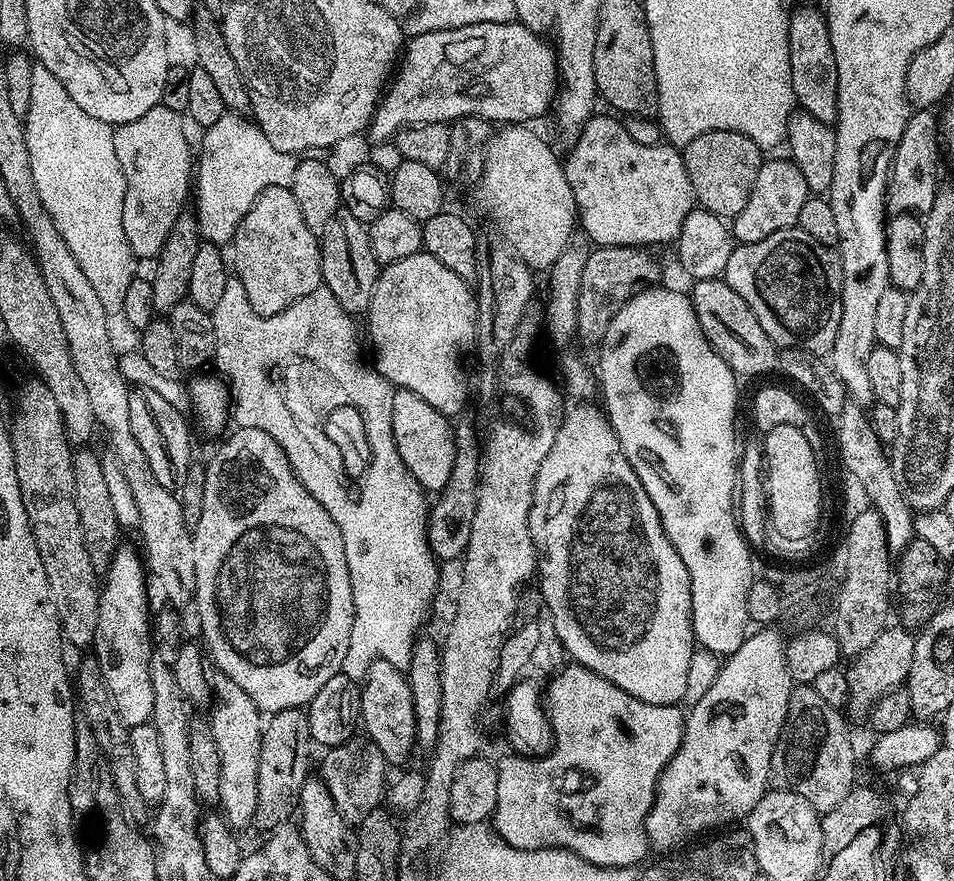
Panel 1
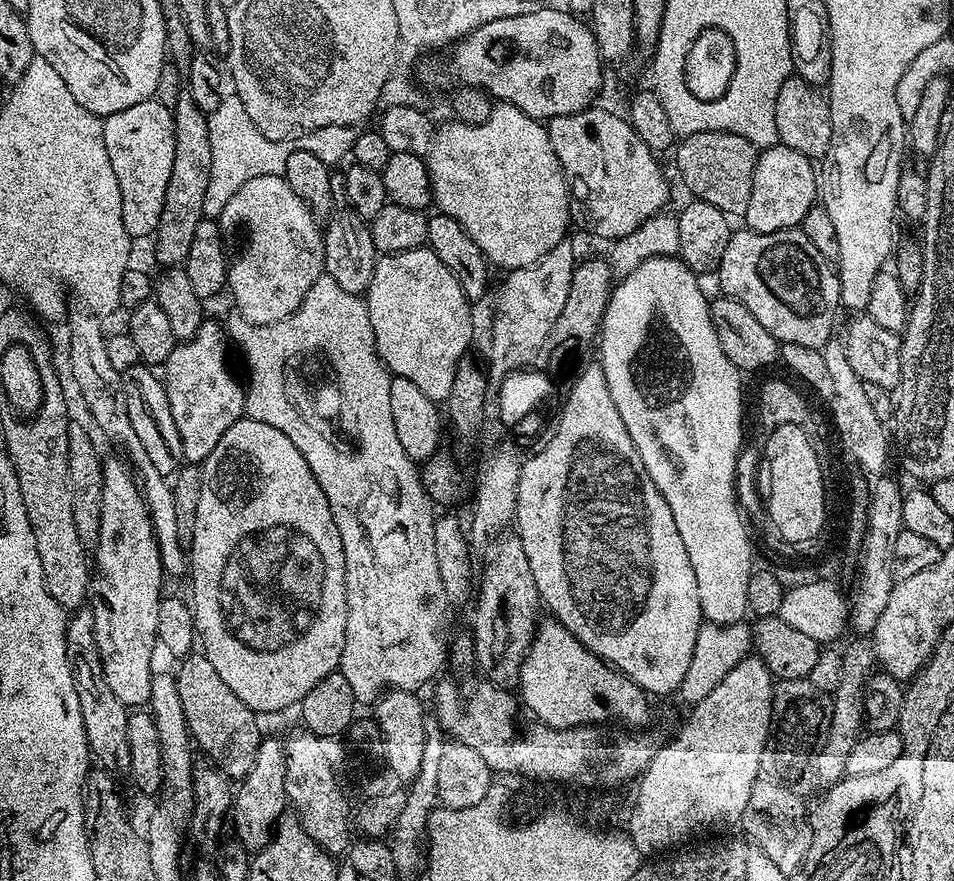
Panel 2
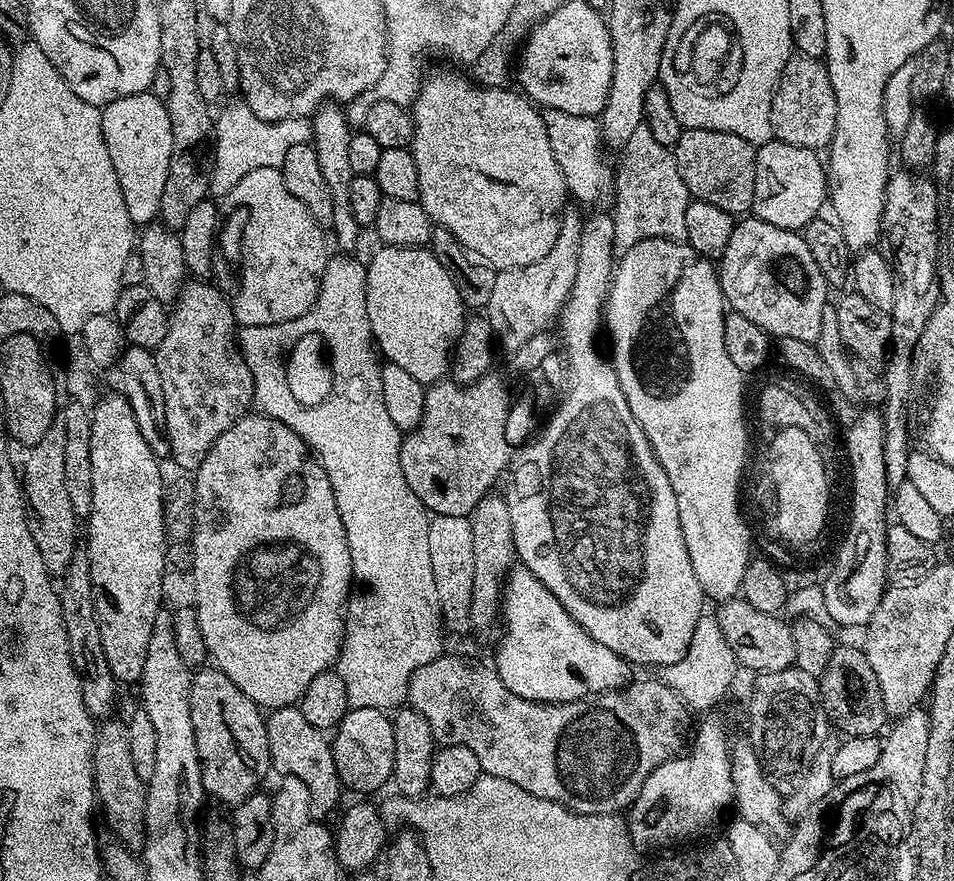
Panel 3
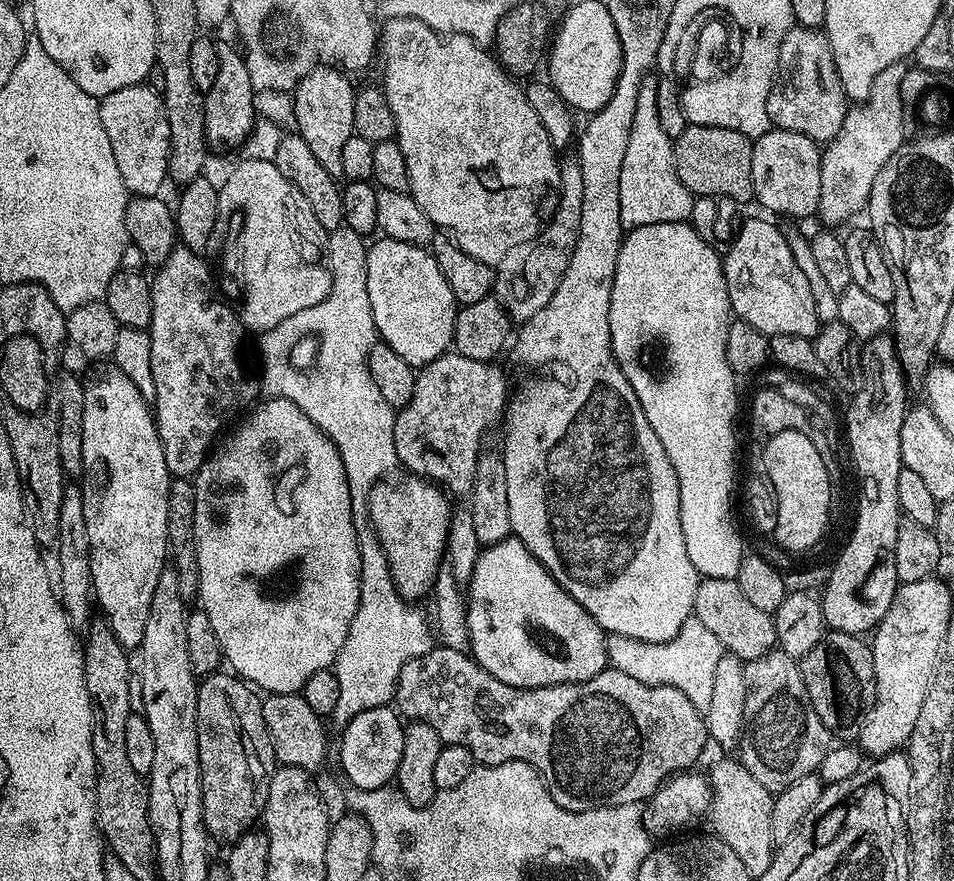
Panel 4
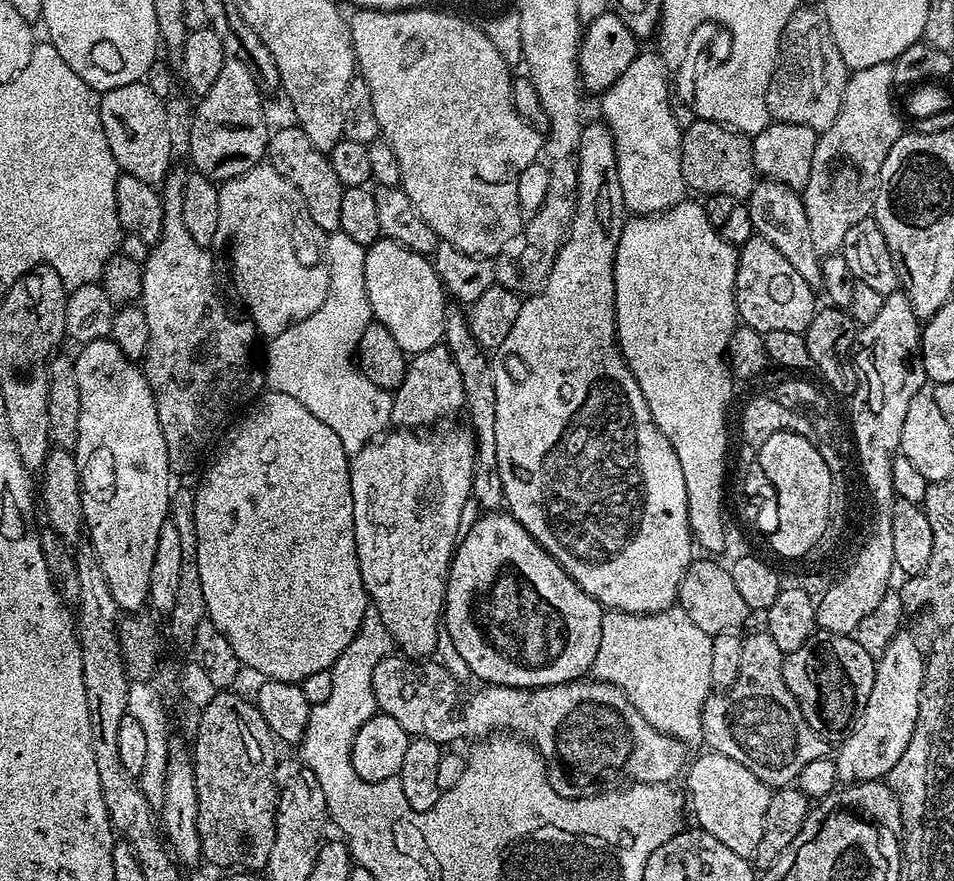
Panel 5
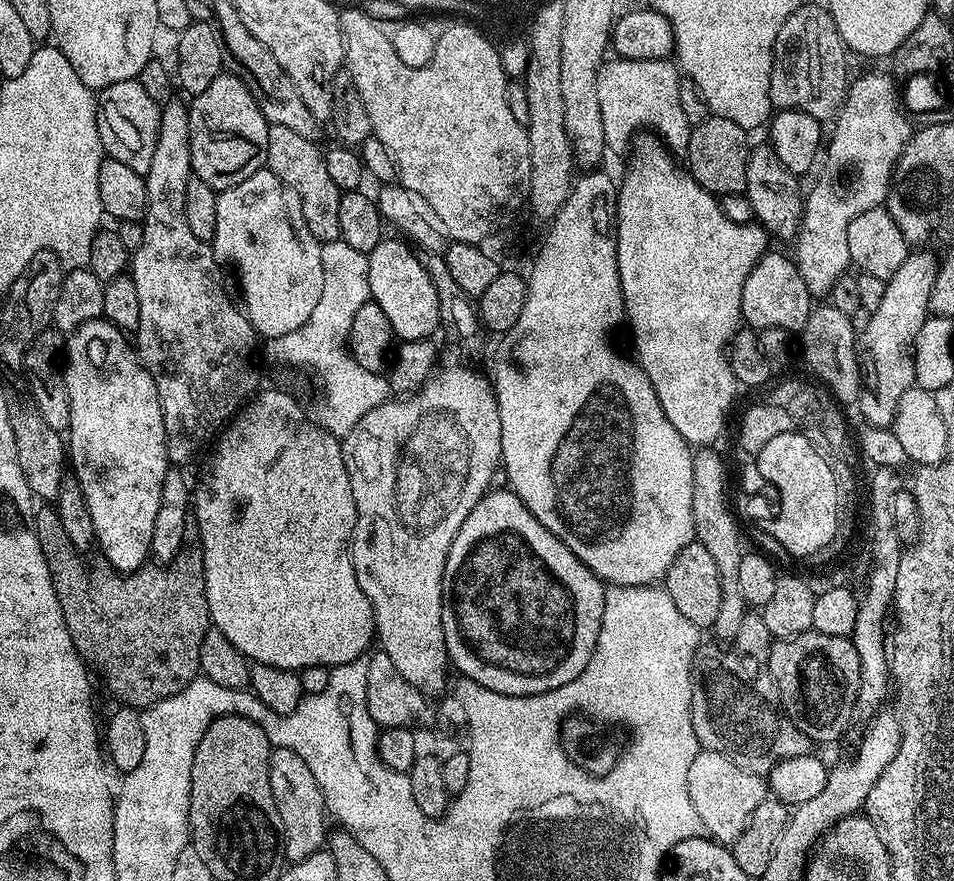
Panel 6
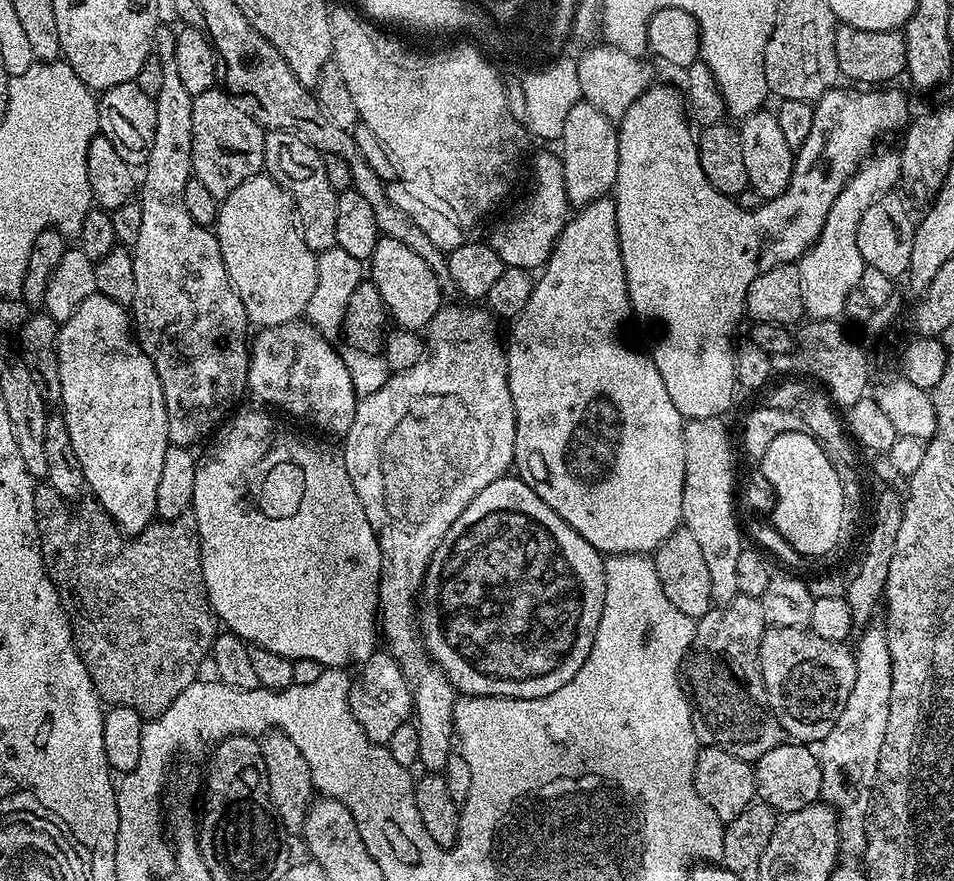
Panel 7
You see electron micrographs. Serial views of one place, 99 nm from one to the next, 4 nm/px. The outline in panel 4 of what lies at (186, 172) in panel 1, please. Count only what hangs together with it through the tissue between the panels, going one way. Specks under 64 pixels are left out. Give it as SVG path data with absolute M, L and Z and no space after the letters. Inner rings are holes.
M147 83L135 84L134 86L126 86L122 90L114 90L114 94L106 94L99 97L100 101L100 117L102 118L102 130L106 130L106 138L110 138L110 150L114 150L114 162L118 162L118 171L122 173L122 182L126 186L126 190L132 196L160 196L162 190L160 187L166 184L168 180L168 159L170 158L170 122L166 122L166 106L161 93L149 88Z

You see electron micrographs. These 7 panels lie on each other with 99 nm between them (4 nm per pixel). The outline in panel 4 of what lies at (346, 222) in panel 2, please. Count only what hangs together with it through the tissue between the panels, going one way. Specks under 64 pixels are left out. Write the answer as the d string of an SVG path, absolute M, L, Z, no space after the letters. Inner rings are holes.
M317 66L309 76L301 78L294 89L292 112L296 115L295 131L310 146L314 158L322 162L326 171L337 178L343 177L342 146L354 135L354 98L356 92L341 69L335 66Z

